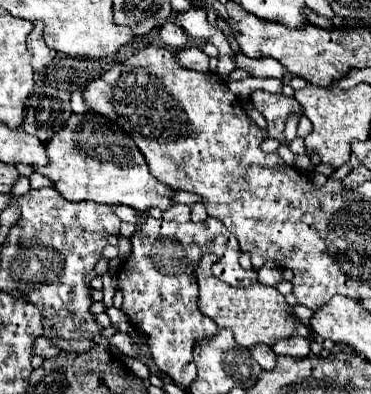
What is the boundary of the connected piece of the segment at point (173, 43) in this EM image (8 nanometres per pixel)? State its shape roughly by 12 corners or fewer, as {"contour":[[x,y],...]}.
{"contour":[[171,21],[159,29],[159,37],[171,49],[183,49],[187,33]]}

